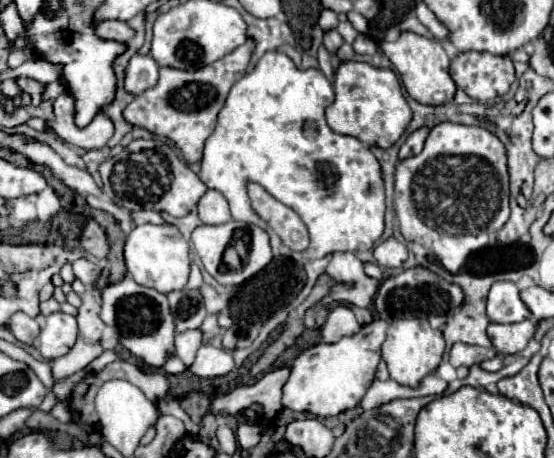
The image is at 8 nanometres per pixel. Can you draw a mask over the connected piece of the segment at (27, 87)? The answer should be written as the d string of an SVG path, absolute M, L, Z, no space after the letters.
M20 77L20 79L18 79L18 85L20 85L22 91L26 91L26 93L32 97L32 105L38 106L42 103L44 89L46 89L44 83L40 83L40 81L36 81L36 79L24 79L24 77Z

